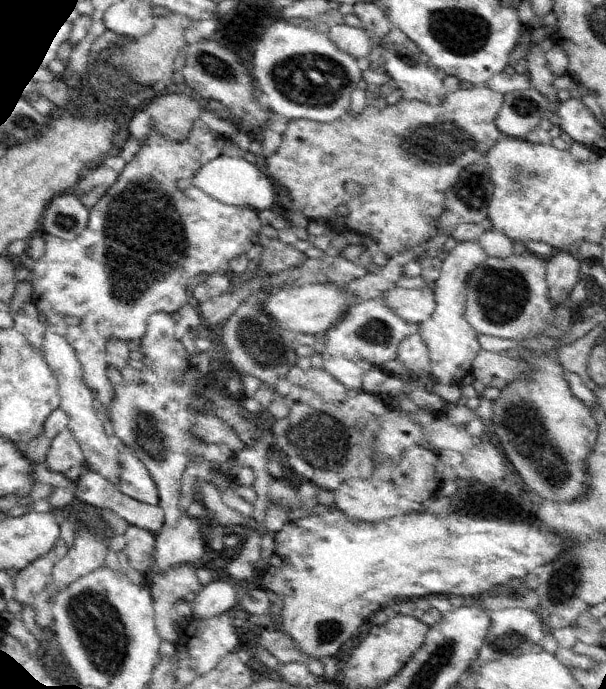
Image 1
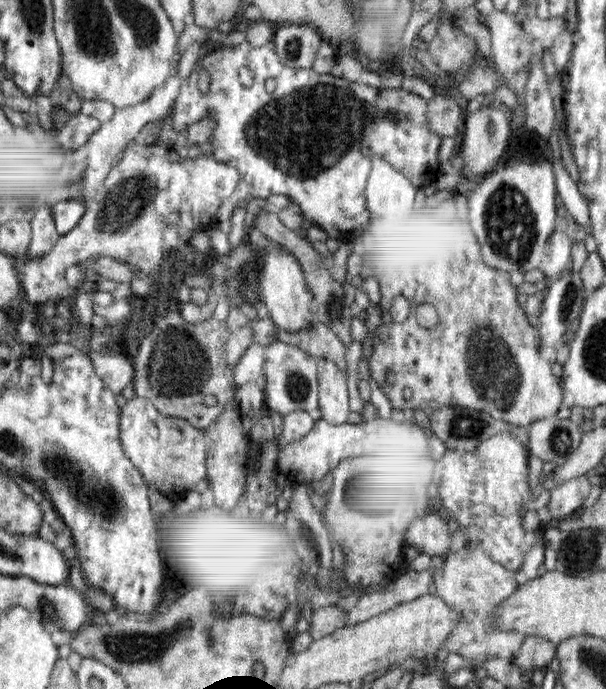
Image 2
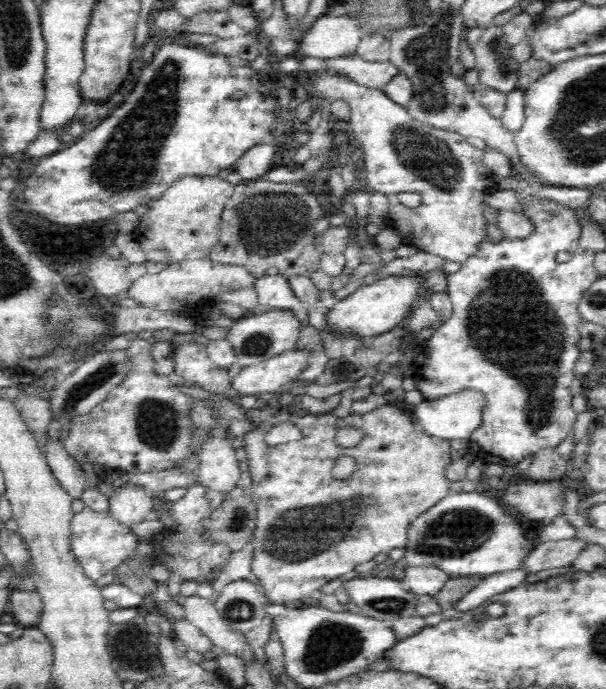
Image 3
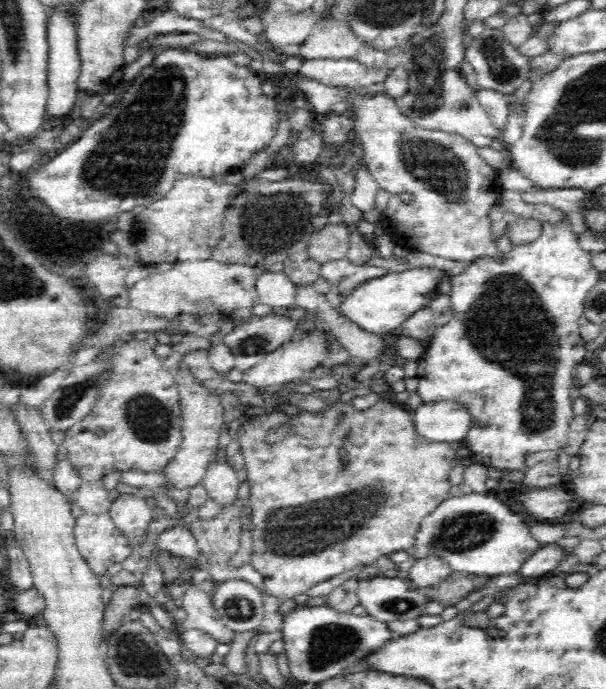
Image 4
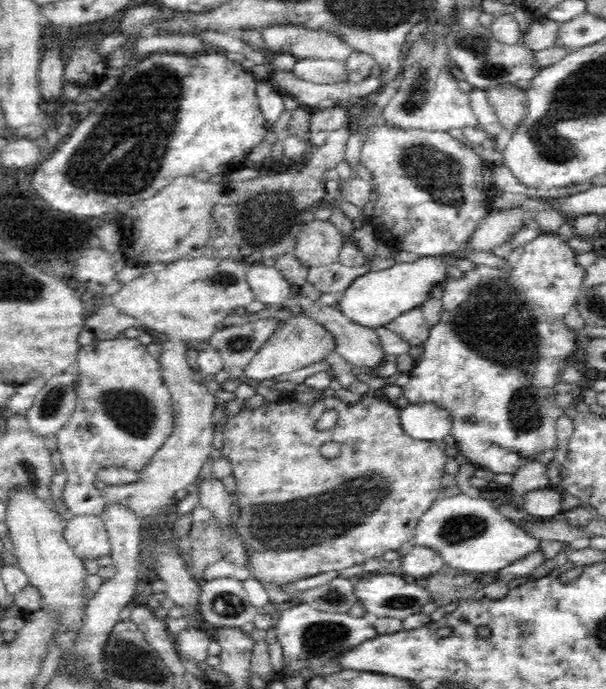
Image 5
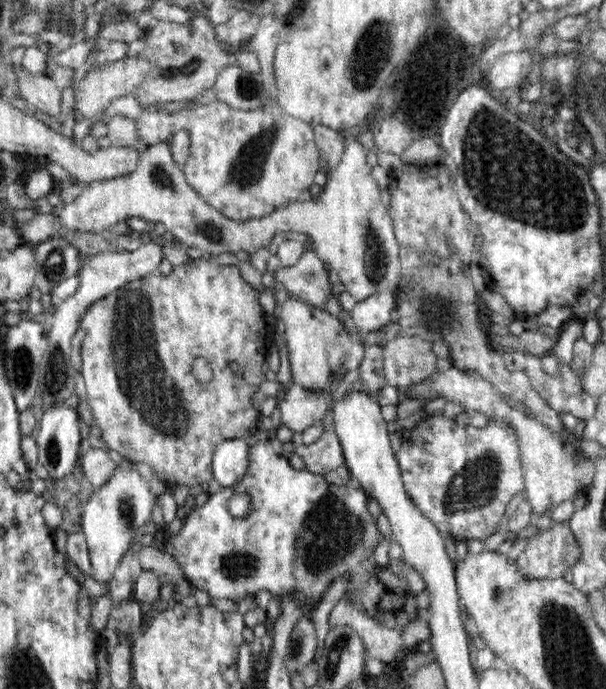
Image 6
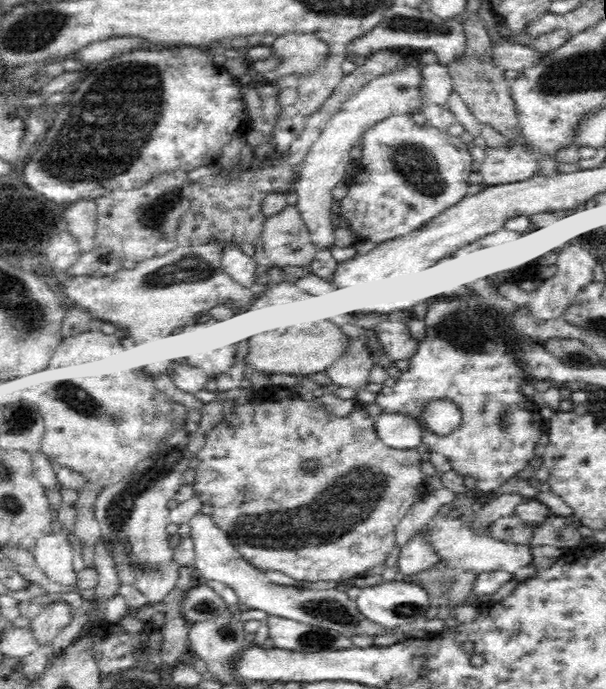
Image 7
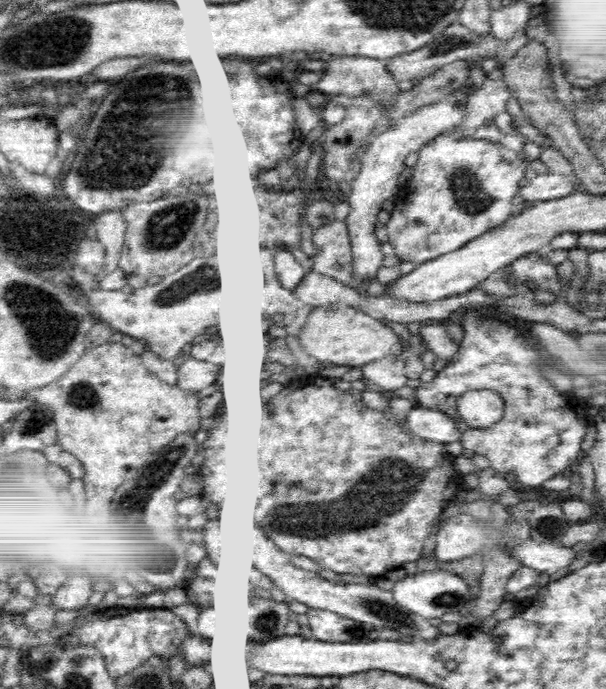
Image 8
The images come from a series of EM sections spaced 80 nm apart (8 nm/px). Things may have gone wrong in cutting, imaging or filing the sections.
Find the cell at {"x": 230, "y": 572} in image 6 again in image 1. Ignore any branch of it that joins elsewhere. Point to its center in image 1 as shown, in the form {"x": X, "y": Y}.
{"x": 144, "y": 240}

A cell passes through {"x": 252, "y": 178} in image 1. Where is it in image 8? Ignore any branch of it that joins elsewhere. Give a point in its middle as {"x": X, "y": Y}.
{"x": 435, "y": 427}

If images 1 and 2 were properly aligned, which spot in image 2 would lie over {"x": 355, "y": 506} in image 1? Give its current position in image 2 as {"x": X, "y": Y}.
{"x": 127, "y": 423}

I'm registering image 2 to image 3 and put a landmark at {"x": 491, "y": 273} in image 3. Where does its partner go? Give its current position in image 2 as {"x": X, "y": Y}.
{"x": 255, "y": 149}

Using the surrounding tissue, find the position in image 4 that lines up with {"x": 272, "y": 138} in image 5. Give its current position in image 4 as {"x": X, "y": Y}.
{"x": 282, "y": 140}

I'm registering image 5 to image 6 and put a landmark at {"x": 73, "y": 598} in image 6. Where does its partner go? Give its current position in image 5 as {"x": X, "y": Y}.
{"x": 557, "y": 579}

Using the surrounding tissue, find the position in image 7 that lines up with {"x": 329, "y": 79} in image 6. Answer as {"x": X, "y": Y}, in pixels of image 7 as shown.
{"x": 11, "y": 321}

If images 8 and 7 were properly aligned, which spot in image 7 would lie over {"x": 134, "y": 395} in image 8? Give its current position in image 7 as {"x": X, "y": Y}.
{"x": 121, "y": 398}

